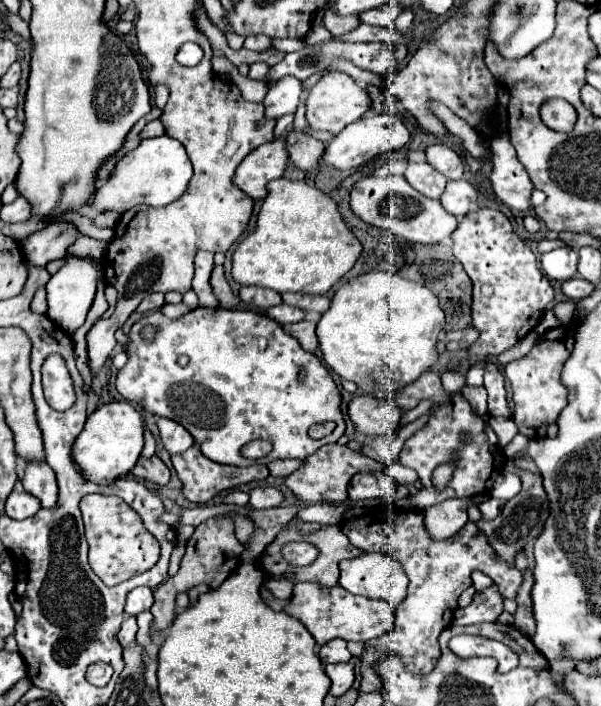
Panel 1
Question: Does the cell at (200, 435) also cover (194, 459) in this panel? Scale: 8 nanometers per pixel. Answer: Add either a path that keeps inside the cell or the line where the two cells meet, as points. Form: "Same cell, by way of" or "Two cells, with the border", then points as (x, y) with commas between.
Two cells, with the border (196, 444), (200, 447), (201, 453), (205, 457), (223, 465), (237, 467), (248, 467), (255, 463), (267, 465)

